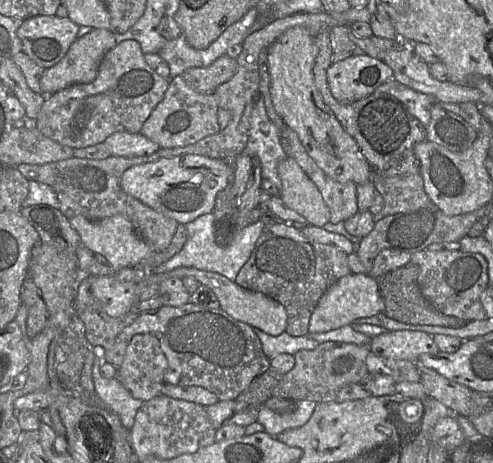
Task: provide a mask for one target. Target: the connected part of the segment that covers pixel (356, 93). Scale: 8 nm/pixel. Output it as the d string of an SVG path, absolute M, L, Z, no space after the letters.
M367 54L350 56L332 63L327 69L330 90L333 96L344 104L371 95L391 78L392 69L384 61Z

